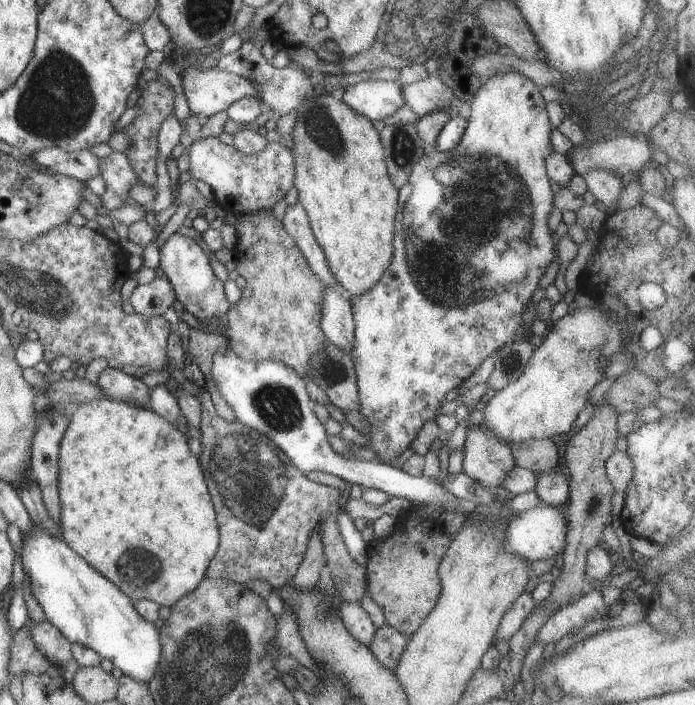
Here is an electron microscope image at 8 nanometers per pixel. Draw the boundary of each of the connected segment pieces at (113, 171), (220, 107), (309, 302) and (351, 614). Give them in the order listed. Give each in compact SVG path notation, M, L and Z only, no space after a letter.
M112 151L108 156L100 158L100 174L105 180L105 192L100 199L102 205L110 211L125 206L126 201L130 200L130 188L140 184L129 162L121 151Z
M195 64L184 70L181 77L190 112L197 115L202 121L213 114L228 110L233 102L244 98L244 96L248 96L248 98L254 96L254 98L260 99L250 80L220 70L219 67L204 68L202 64Z
M273 210L239 214L236 220L238 244L233 253L238 262L236 270L245 278L246 286L241 299L224 317L229 348L250 362L283 362L294 368L300 378L313 380L310 358L327 341L320 324L323 284Z
M342 601L339 604L339 613L341 614L344 626L346 626L346 630L348 630L356 640L360 640L364 646L369 646L377 627L374 625L374 622L372 622L370 615L362 609L360 603Z

